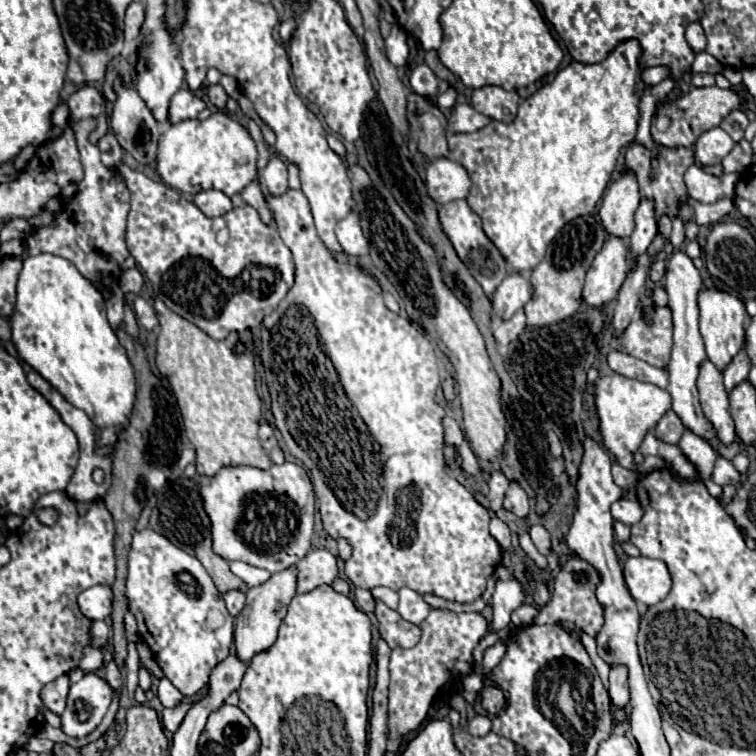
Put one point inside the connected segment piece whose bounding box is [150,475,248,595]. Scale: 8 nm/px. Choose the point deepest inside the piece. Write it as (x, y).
(179, 515)

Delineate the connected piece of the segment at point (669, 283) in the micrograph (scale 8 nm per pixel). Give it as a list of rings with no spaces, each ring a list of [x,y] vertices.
[[[676,249],[672,253],[672,257],[668,259],[668,265],[666,265],[666,283],[664,283],[664,289],[668,291],[668,297],[670,297],[670,303],[668,305],[672,309],[672,319],[674,319],[674,345],[672,345],[672,357],[670,357],[670,363],[668,363],[668,371],[670,371],[668,393],[674,399],[672,409],[678,413],[678,417],[682,419],[682,423],[688,429],[692,429],[696,435],[700,435],[702,439],[706,439],[722,457],[732,459],[740,451],[738,443],[732,443],[730,447],[720,447],[716,443],[714,431],[712,431],[708,419],[704,417],[704,413],[700,409],[700,401],[698,401],[696,377],[700,373],[700,365],[708,359],[706,357],[706,349],[704,349],[704,341],[702,341],[700,331],[698,331],[698,303],[696,303],[696,297],[698,297],[700,287],[702,287],[700,271],[694,267],[694,263],[686,255],[686,251]]]

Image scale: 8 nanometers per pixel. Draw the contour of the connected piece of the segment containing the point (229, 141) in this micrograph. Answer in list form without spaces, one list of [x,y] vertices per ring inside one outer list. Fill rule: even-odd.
[[[214,111],[206,121],[188,119],[170,125],[160,141],[156,153],[156,175],[172,189],[194,197],[200,191],[218,189],[228,197],[240,193],[256,177],[256,145],[248,131],[224,111]]]

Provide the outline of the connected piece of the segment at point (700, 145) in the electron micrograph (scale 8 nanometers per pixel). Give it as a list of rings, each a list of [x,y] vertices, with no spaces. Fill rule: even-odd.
[[[712,127],[704,131],[694,143],[694,155],[696,161],[702,165],[716,165],[732,151],[732,147],[734,147],[732,137],[724,129]]]

